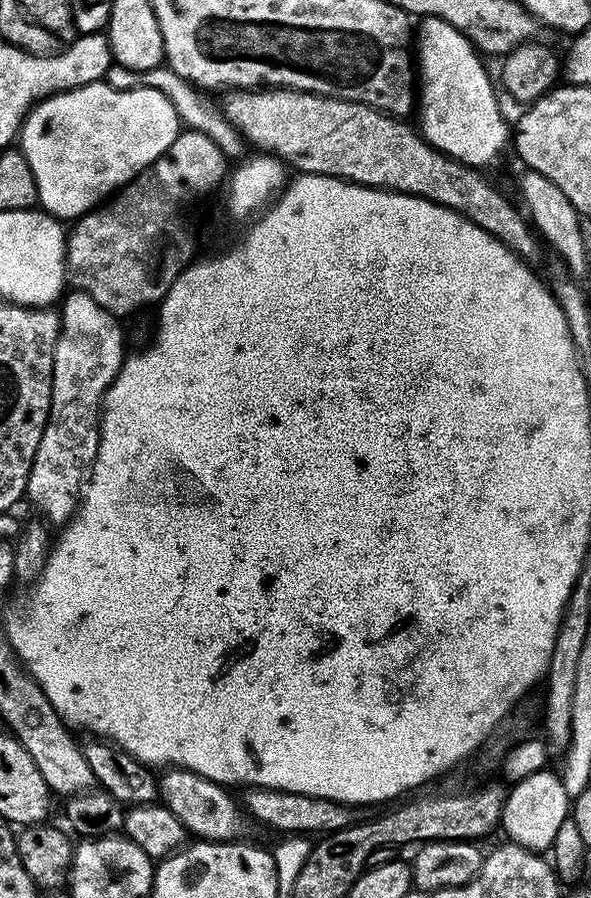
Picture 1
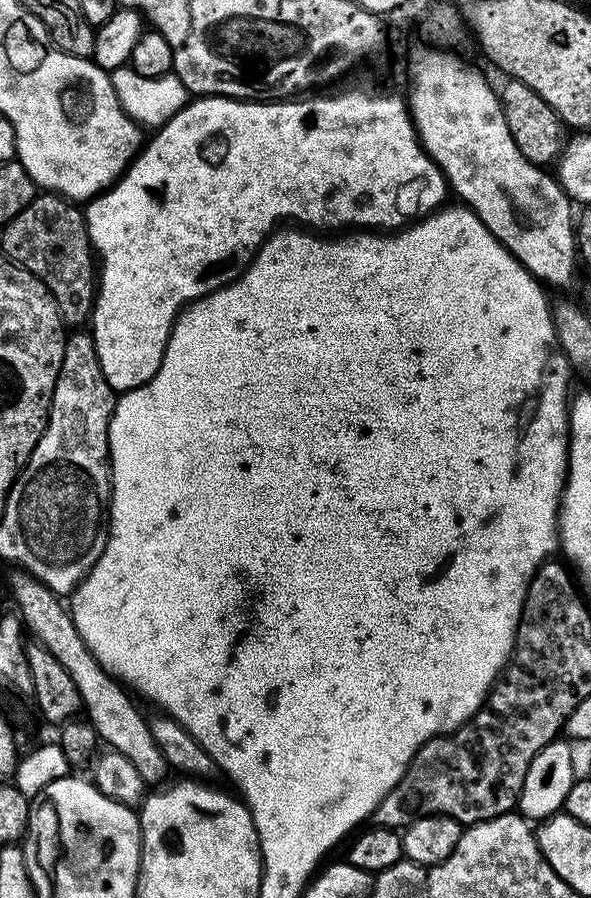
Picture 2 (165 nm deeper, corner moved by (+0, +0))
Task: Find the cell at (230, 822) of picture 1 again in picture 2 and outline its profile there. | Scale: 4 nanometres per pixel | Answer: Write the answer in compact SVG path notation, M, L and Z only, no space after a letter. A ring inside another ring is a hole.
M12 570L8 576L8 584L12 587L13 598L16 599L15 611L22 617L25 629L37 643L46 646L46 650L50 650L54 658L58 658L58 663L70 673L74 686L78 686L83 715L97 737L103 743L105 740L108 743L105 745L111 751L128 759L134 765L134 770L142 774L145 785L159 785L159 780L170 772L170 765L158 742L154 742L154 734L150 734L149 719L140 713L139 706L131 700L133 697L129 689L116 677L111 676L100 665L98 658L94 658L82 634L78 634L78 626L74 626L69 605L29 572Z

